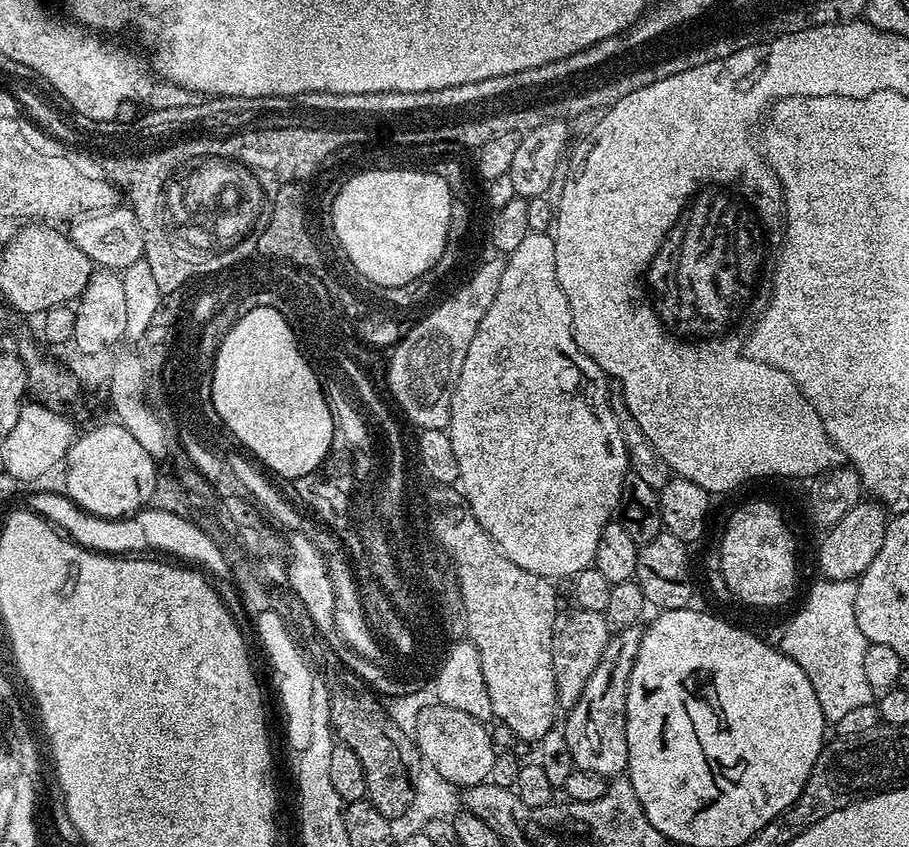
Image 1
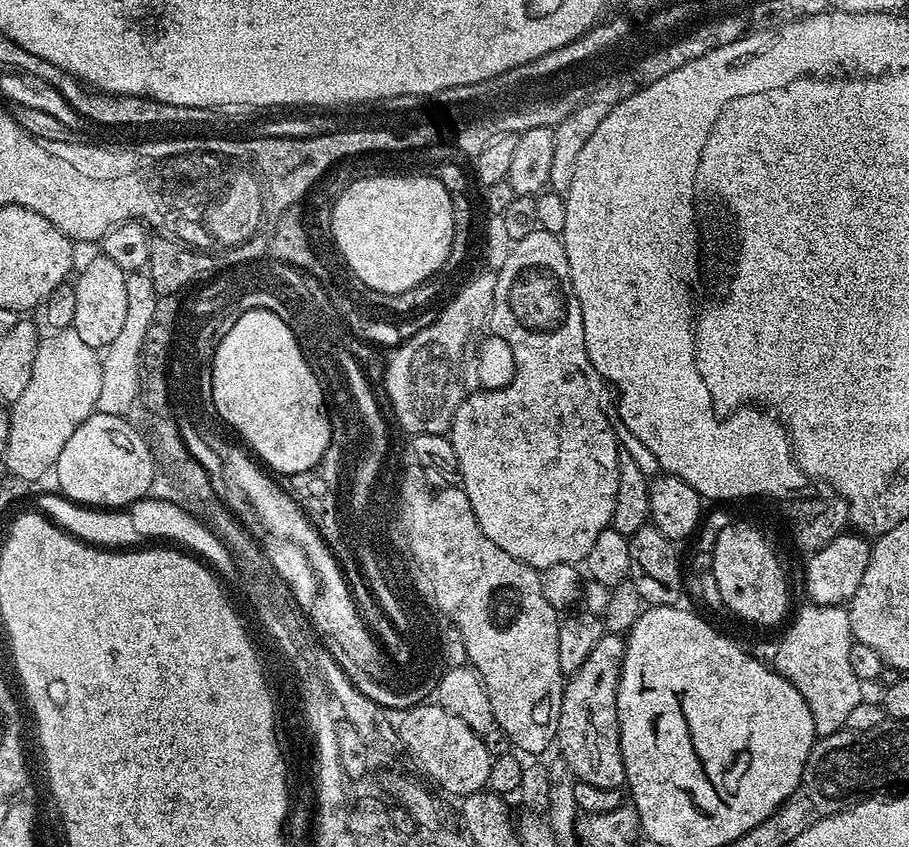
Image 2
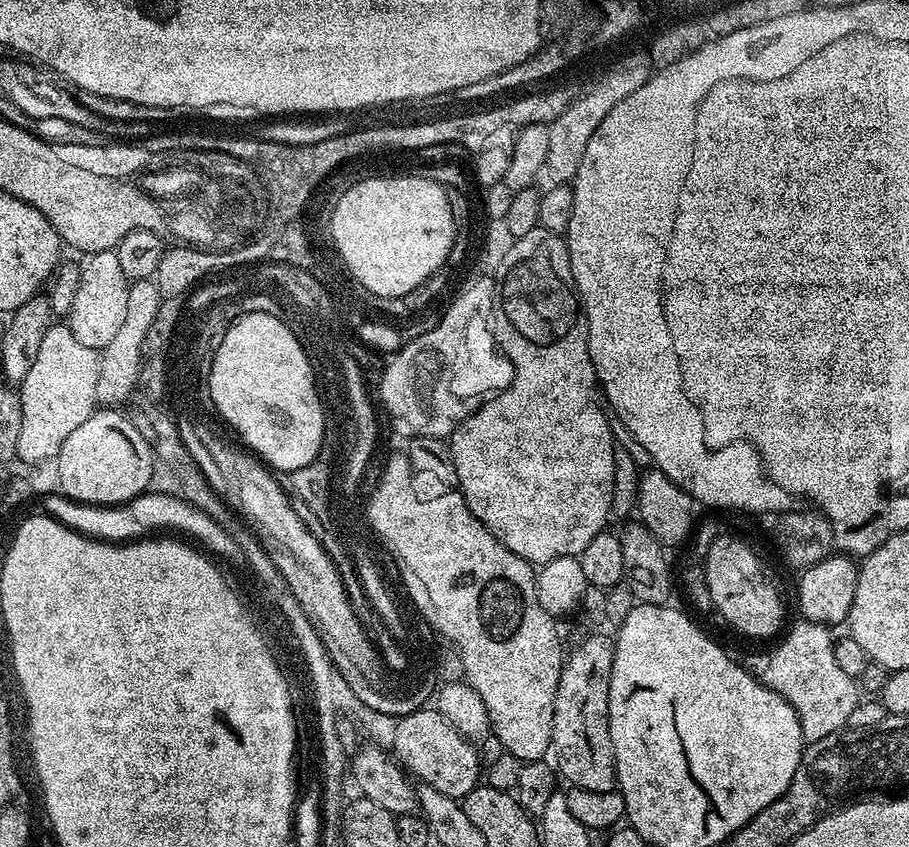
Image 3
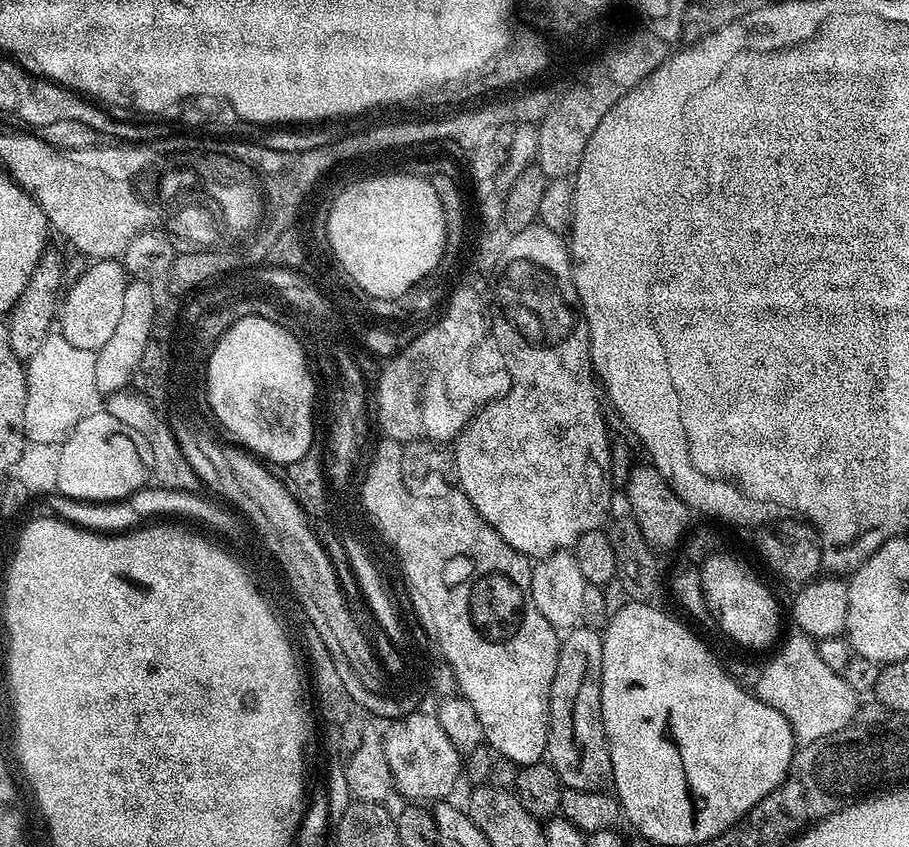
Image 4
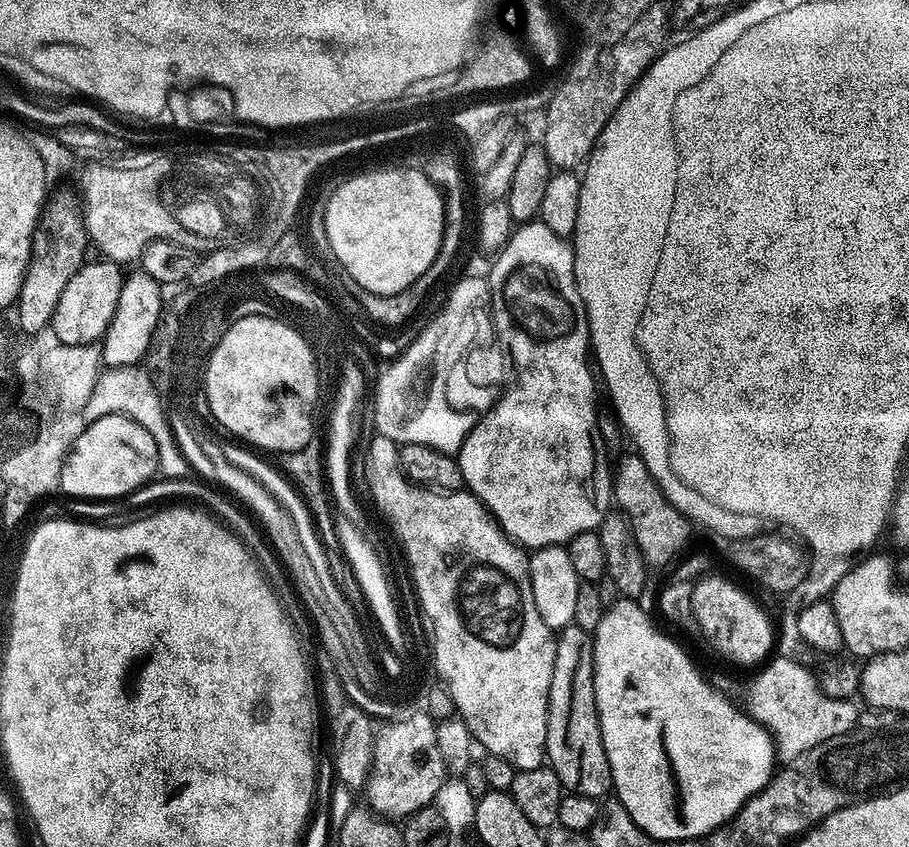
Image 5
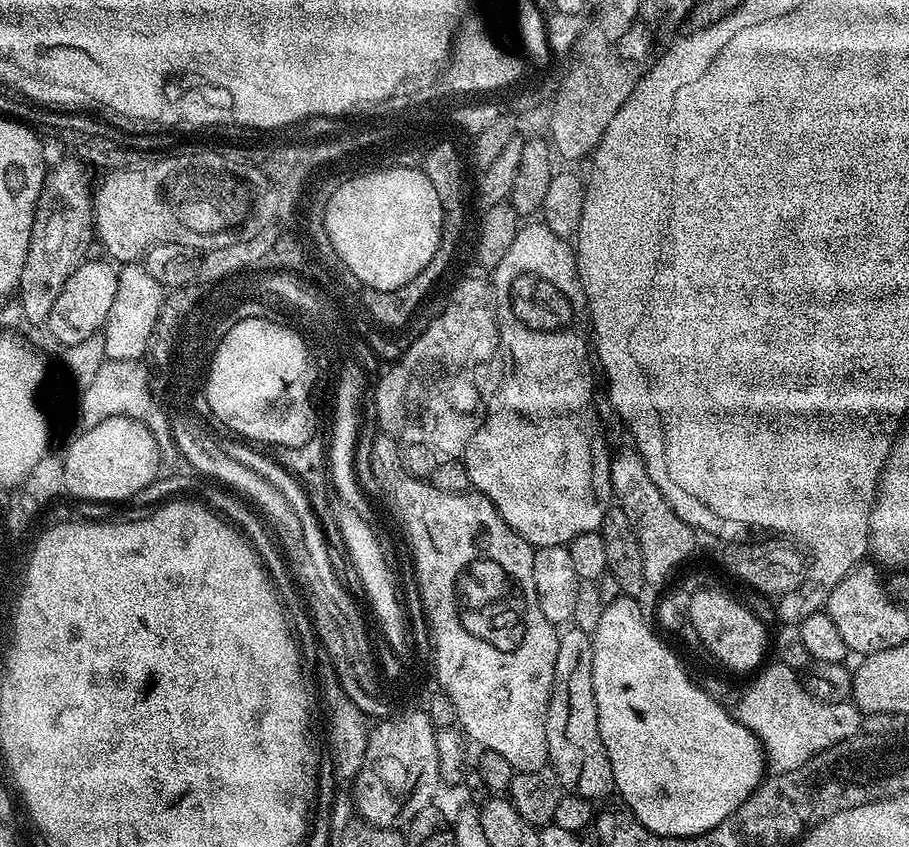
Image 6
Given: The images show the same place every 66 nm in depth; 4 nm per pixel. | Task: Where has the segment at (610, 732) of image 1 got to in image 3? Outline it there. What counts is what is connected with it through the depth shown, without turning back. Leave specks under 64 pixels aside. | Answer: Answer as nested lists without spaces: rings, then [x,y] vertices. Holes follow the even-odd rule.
[[[588,636],[573,652],[567,653],[564,661],[564,669],[560,672],[558,678],[558,694],[554,694],[554,722],[552,723],[552,747],[551,755],[556,755],[554,759],[555,767],[558,769],[559,775],[564,776],[567,782],[573,788],[581,788],[582,790],[598,790],[599,792],[610,792],[617,787],[616,782],[616,759],[614,758],[614,746],[610,742],[610,722],[608,721],[608,695],[610,694],[610,670],[612,669],[612,649],[614,640],[609,636]]]

